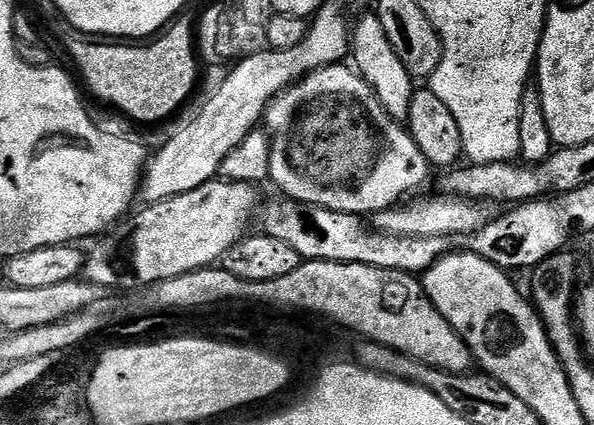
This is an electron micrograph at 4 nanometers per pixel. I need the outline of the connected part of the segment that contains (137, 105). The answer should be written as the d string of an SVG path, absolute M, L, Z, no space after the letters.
M186 19L173 20L153 41L119 41L113 37L98 40L70 33L66 51L74 58L80 74L98 99L111 103L138 123L158 123L166 119L194 91L198 79L196 31Z

